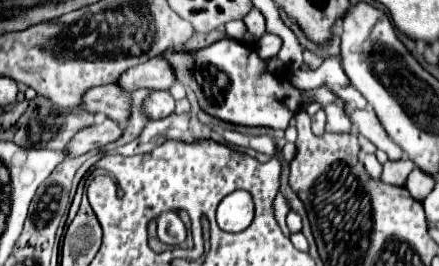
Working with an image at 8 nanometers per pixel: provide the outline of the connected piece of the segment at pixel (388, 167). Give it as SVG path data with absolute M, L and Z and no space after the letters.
M401 159L397 163L393 161L387 161L383 165L383 173L381 173L381 179L383 183L387 185L397 185L397 187L403 187L405 185L405 179L407 175L413 171L413 163L409 163L409 159Z

